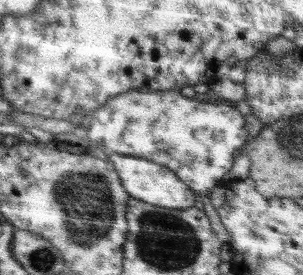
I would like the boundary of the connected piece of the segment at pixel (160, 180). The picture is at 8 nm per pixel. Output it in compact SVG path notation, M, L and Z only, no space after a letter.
M108 152L108 155L109 160L113 162L115 172L118 174L124 191L131 198L140 200L142 203L154 204L169 209L194 207L198 195L190 191L190 188L187 188L186 184L183 184L172 170L136 156L120 155L114 152Z

